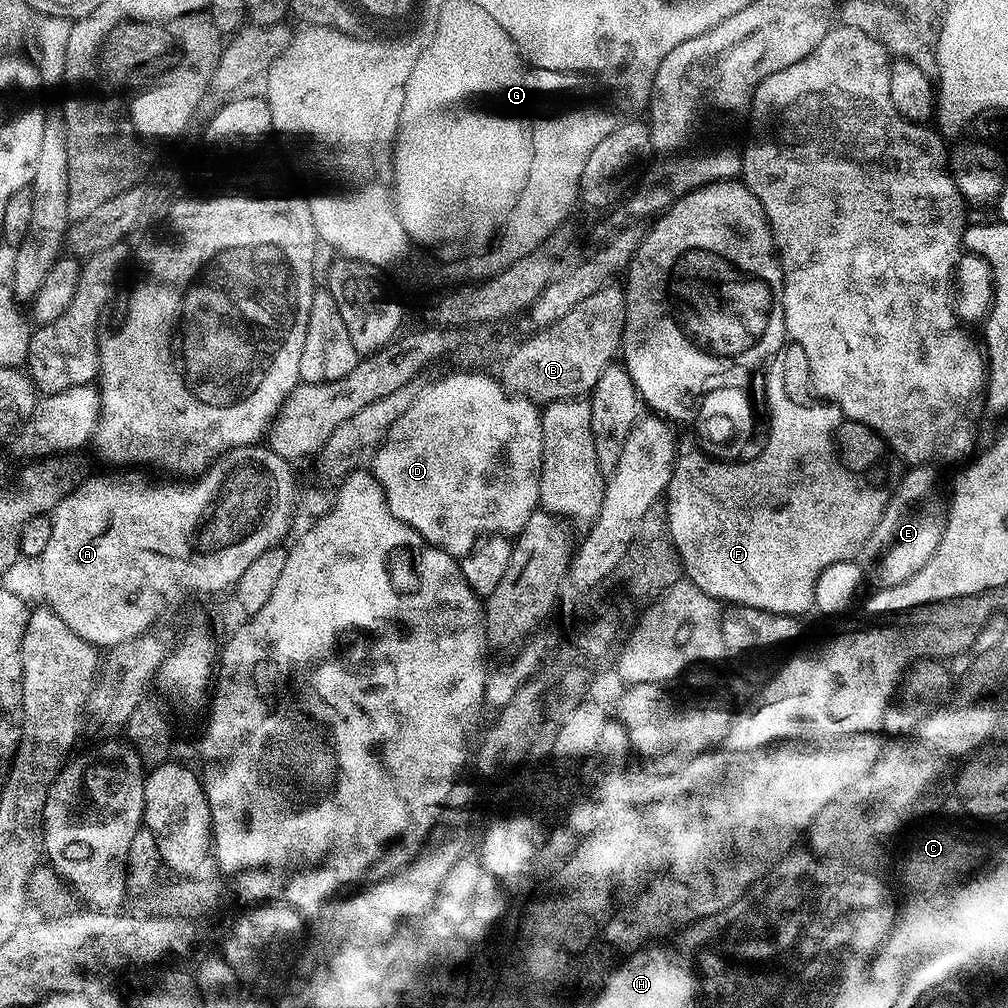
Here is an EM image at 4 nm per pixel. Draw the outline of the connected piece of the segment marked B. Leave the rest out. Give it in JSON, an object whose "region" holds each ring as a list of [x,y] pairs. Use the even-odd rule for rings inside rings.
{"region":[[[616,282],[604,284],[588,298],[582,298],[582,302],[563,318],[558,318],[558,322],[521,339],[521,344],[505,358],[498,371],[499,379],[509,393],[537,402],[561,400],[567,396],[583,397],[591,393],[598,378],[602,378],[602,370],[617,359],[625,322],[623,287]]]}

